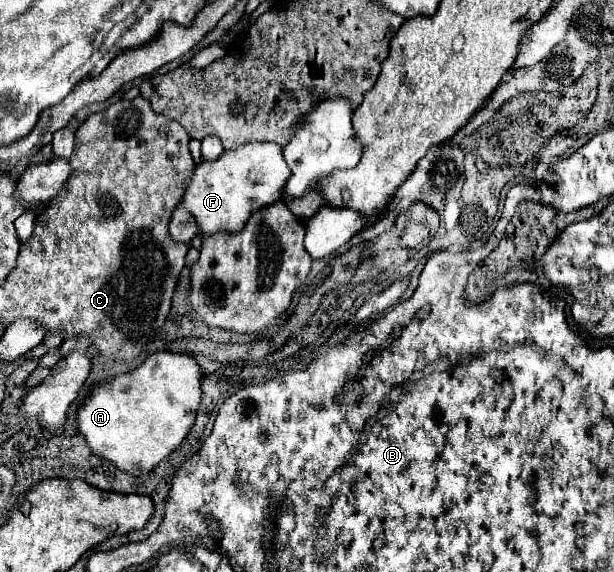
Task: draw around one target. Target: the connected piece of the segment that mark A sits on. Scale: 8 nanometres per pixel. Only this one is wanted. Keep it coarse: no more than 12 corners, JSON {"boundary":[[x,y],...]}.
{"boundary":[[153,353],[77,409],[91,453],[147,473],[191,431],[201,369]]}

